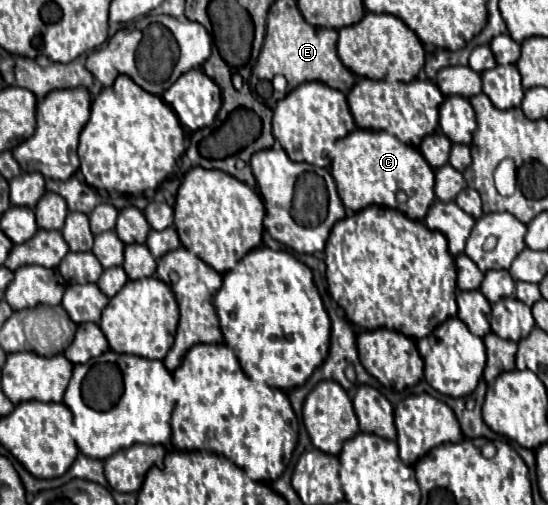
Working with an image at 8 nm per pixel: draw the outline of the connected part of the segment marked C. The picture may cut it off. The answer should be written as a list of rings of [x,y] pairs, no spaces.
[[[356,129],[336,141],[330,173],[338,185],[338,195],[346,209],[360,211],[368,205],[380,205],[404,213],[412,221],[422,221],[434,203],[435,173],[418,149],[402,145],[388,131]]]

